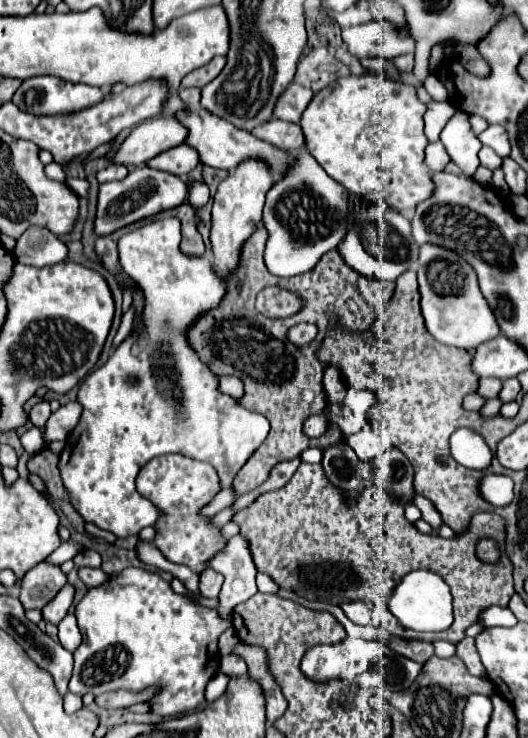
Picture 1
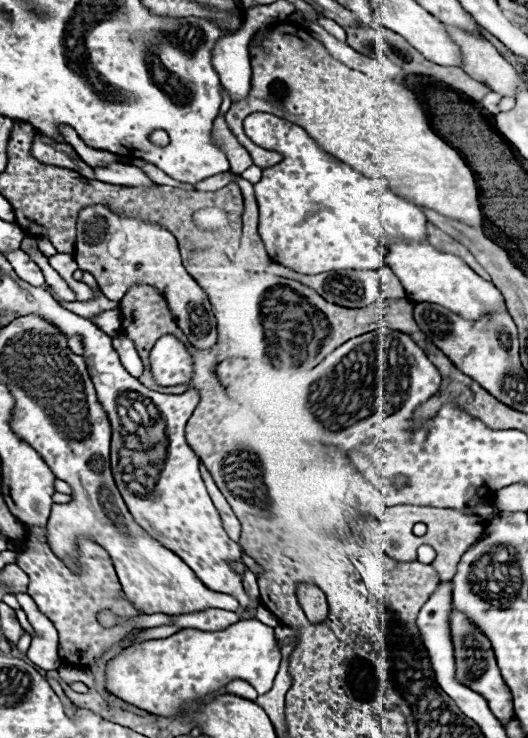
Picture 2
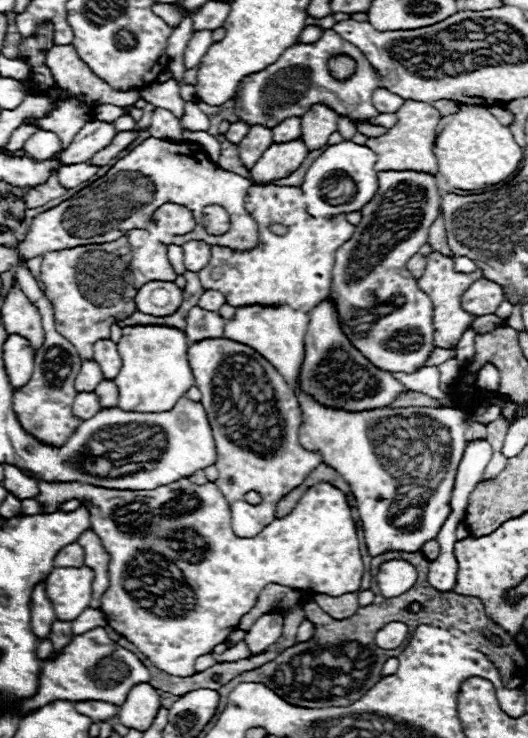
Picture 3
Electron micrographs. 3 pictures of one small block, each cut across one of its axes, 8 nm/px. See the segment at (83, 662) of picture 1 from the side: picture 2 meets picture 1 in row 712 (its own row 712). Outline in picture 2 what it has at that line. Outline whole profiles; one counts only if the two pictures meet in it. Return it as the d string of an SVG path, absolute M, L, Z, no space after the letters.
M258 620L238 622L220 632L184 628L174 636L162 638L162 640L150 640L144 644L132 644L121 650L106 664L106 684L116 696L120 696L122 700L142 710L148 710L160 716L178 716L178 714L184 714L184 706L190 708L192 704L196 704L196 700L204 700L208 694L218 692L234 678L242 678L250 682L258 690L258 694L266 694L272 688L274 676L280 666L280 658L282 656L280 656L280 646L274 638L274 628Z

